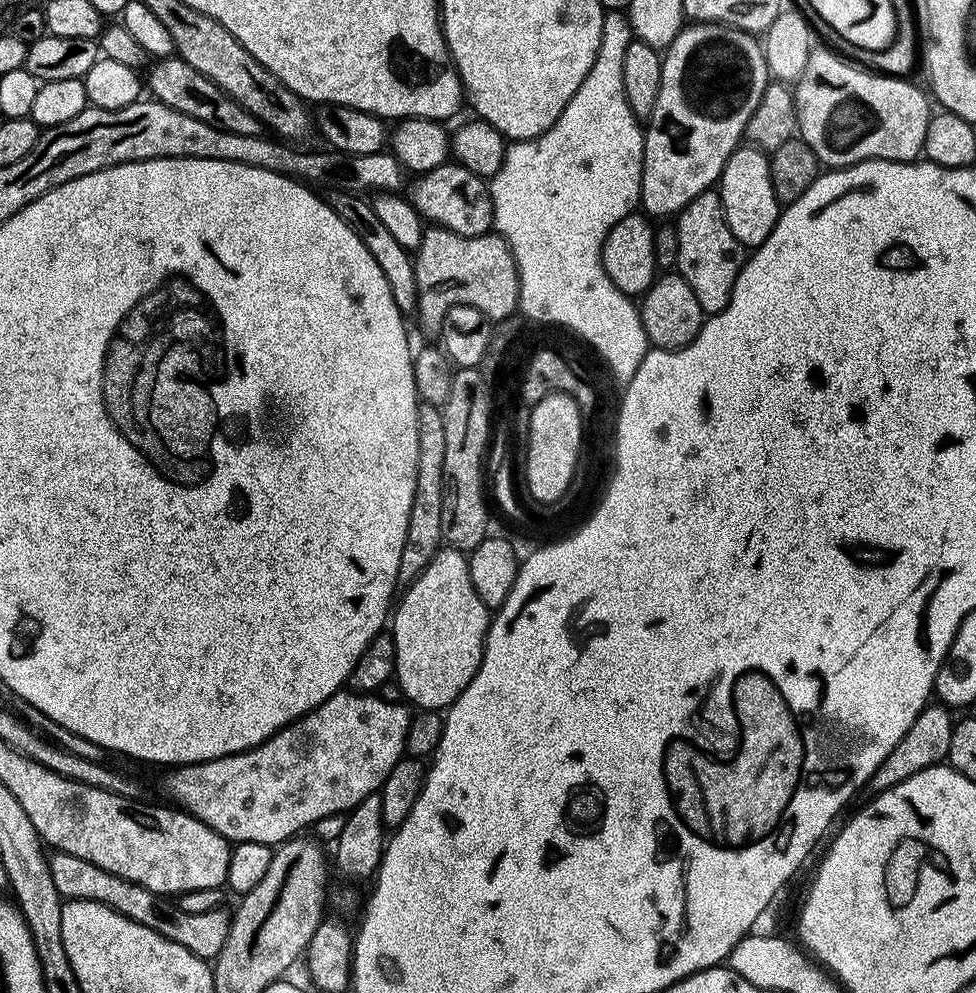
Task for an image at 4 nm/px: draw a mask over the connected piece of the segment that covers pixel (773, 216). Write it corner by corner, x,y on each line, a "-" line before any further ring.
741,146
726,162
724,173
718,181
726,226
730,226
730,234
734,234
734,238
738,238
738,242
742,242
748,250
755,250
759,244
766,242
782,211
782,205
774,194
768,162
769,157
761,149

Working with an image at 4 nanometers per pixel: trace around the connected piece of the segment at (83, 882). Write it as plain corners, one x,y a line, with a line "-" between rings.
53,851
48,856
48,865
50,878
54,878
54,886
58,886
58,894
65,901
89,900
110,906
118,914
162,934
162,938
170,942
178,942
178,946
186,946
190,954
209,962
215,961
226,942
230,923
227,911
224,913
224,910
216,908
206,910
205,913
187,913
157,893
146,890
118,874
110,874
82,858
74,858
74,854

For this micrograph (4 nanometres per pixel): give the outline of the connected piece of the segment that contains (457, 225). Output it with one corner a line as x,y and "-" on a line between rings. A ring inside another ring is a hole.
449,162
417,177
409,185
408,199
419,215
439,227
460,233
463,237
487,235
492,228
493,206
487,181
461,164

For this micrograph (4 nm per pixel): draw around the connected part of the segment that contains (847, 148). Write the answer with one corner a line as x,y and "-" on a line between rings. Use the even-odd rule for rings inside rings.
827,46
813,47
806,70
794,84
799,139
804,140
810,150
814,150
821,165
828,170
848,168
863,160
915,161
923,153
926,142
929,97
924,97
908,82
904,78
865,70
841,58

